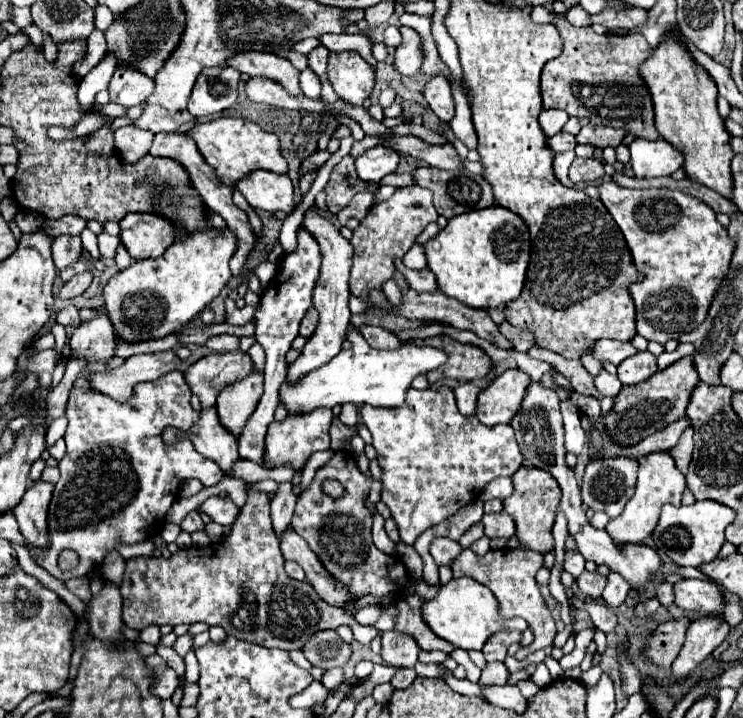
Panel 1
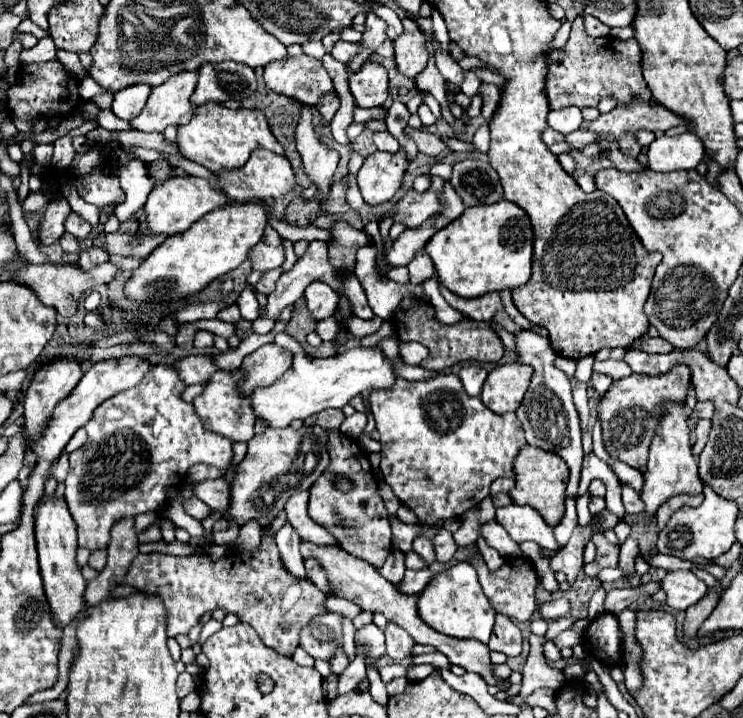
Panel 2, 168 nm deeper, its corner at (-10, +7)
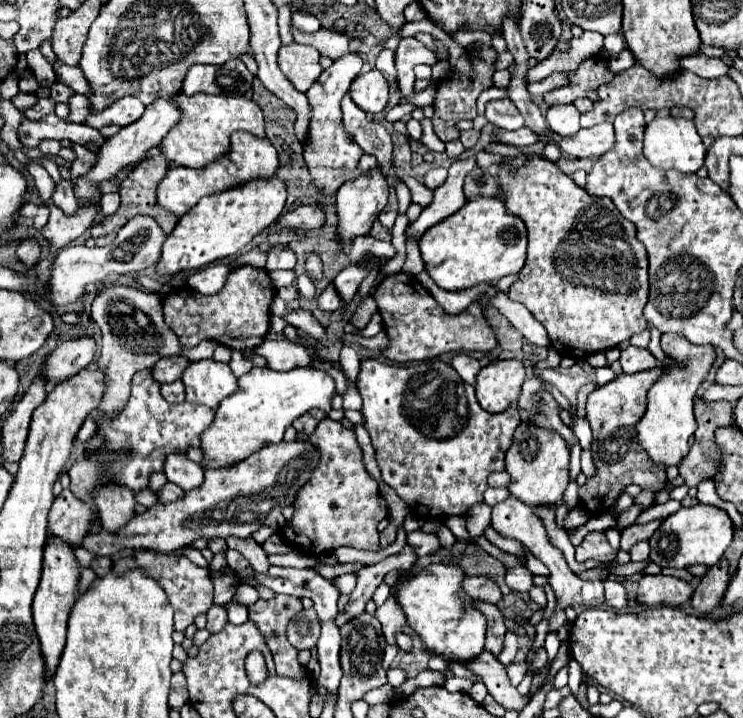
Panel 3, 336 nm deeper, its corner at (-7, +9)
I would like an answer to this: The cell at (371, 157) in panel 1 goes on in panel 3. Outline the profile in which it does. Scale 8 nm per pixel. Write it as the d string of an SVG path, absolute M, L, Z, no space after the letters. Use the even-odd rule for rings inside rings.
M372 169L372 177L358 177L354 181L348 181L346 185L340 187L336 193L336 215L338 215L338 225L336 225L336 235L338 243L350 243L360 235L370 235L374 221L378 219L380 211L388 203L388 183L382 177L380 169Z

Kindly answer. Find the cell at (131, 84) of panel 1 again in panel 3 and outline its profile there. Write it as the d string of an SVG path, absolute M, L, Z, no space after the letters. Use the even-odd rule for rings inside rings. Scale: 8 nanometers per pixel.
M124 97L124 99L116 101L114 105L110 105L108 109L104 109L102 113L89 115L85 124L96 129L101 129L104 125L126 127L126 125L138 121L142 117L144 109L146 107L136 97Z

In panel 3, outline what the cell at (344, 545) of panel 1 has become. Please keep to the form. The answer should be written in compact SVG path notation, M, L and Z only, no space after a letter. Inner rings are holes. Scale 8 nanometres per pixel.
M324 417L314 433L298 433L298 441L308 441L320 451L320 463L308 483L304 483L294 497L294 515L286 521L282 533L290 545L300 547L310 555L326 555L336 547L378 549L378 523L388 517L388 505L378 491L378 481L366 471L362 463L362 449L356 443L352 429L340 421Z

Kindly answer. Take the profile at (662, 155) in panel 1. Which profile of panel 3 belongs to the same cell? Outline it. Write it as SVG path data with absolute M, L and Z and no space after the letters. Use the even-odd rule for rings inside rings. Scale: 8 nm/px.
M656 117L644 133L644 157L658 169L676 169L682 173L696 173L704 165L706 147L696 133L694 121L684 117Z

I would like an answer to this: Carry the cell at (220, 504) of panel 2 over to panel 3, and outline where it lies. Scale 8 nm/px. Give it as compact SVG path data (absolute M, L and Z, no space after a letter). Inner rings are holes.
M172 453L164 461L164 473L168 481L180 485L184 491L190 491L204 481L204 469L192 463L184 453Z

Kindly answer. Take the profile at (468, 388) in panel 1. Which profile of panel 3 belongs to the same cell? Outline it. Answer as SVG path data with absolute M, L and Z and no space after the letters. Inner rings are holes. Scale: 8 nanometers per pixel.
M456 353L456 355L452 357L452 363L450 363L450 365L452 365L452 367L458 371L458 375L460 375L466 383L470 383L470 385L476 383L476 375L478 375L478 371L482 369L480 363L478 363L478 359L470 357L468 353Z

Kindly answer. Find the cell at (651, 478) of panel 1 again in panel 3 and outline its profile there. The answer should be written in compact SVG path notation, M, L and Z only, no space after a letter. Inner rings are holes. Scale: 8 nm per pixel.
M676 333L662 335L662 351L684 367L664 365L665 374L648 391L648 409L646 415L636 423L636 439L648 451L652 461L670 467L678 465L688 453L688 439L696 431L692 403L698 387L704 383L716 359L716 351L712 345L692 345L686 337L680 337Z

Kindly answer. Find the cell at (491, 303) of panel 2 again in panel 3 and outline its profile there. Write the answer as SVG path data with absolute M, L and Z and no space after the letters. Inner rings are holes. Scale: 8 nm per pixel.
M498 293L490 303L532 343L532 345L548 345L546 329L528 313L528 309L516 301L510 301L506 293Z

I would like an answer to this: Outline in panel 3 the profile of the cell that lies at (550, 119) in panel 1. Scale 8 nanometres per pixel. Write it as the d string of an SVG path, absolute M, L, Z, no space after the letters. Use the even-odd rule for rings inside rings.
M556 105L556 107L550 107L546 113L546 121L548 121L550 129L562 137L570 137L570 135L578 133L578 129L580 129L578 117L580 117L580 113L574 105Z

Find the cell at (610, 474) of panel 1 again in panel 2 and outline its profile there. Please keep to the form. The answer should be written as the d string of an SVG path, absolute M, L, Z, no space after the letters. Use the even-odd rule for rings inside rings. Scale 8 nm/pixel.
M621 483L621 497L623 497L623 505L625 505L627 513L631 513L631 515L643 513L643 501L639 499L637 491L629 483Z

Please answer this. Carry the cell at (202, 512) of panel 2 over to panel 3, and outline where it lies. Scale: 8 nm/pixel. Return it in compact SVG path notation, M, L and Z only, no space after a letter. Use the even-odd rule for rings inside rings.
M166 483L166 487L158 493L158 501L160 503L168 503L168 501L176 501L176 499L180 499L184 495L184 491L176 485L176 483Z

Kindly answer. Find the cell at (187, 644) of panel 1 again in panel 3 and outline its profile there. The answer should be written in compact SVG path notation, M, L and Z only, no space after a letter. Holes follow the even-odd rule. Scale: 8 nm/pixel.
M212 605L210 609L208 609L208 625L206 625L206 629L210 631L210 633L218 633L218 631L222 631L222 627L228 623L228 617L226 617L226 609L224 609L224 605Z

